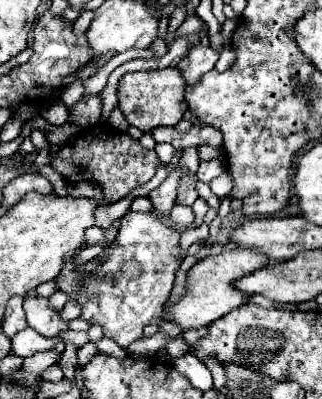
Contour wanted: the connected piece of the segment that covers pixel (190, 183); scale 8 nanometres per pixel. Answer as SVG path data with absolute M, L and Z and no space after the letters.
M184 174L180 178L180 186L178 186L178 198L176 198L176 204L182 204L182 206L192 206L194 200L198 198L198 192L196 192L196 174Z

